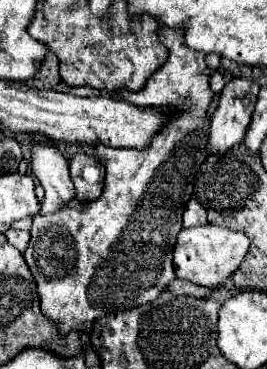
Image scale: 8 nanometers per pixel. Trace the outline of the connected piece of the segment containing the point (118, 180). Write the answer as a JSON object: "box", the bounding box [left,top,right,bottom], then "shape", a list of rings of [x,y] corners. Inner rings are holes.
{"box":[23,25,213,335],"shape":[[[161,25],[159,39],[169,49],[167,63],[149,77],[147,85],[141,91],[123,91],[117,93],[117,97],[141,107],[169,105],[181,109],[181,113],[173,121],[169,121],[169,125],[165,125],[161,133],[157,133],[157,137],[153,137],[149,147],[143,151],[111,149],[105,145],[97,145],[97,157],[105,167],[105,189],[99,199],[87,205],[87,209],[75,211],[67,207],[53,215],[37,215],[33,219],[31,241],[23,257],[35,277],[41,311],[45,317],[57,323],[59,335],[67,335],[69,331],[81,327],[87,321],[105,317],[105,313],[127,311],[135,305],[155,301],[159,293],[175,279],[175,237],[181,231],[181,215],[185,211],[185,205],[193,195],[193,173],[197,173],[199,165],[207,157],[205,149],[209,121],[205,119],[205,111],[211,103],[213,91],[209,89],[209,69],[205,65],[205,55],[183,45],[181,29],[169,29]]]}

